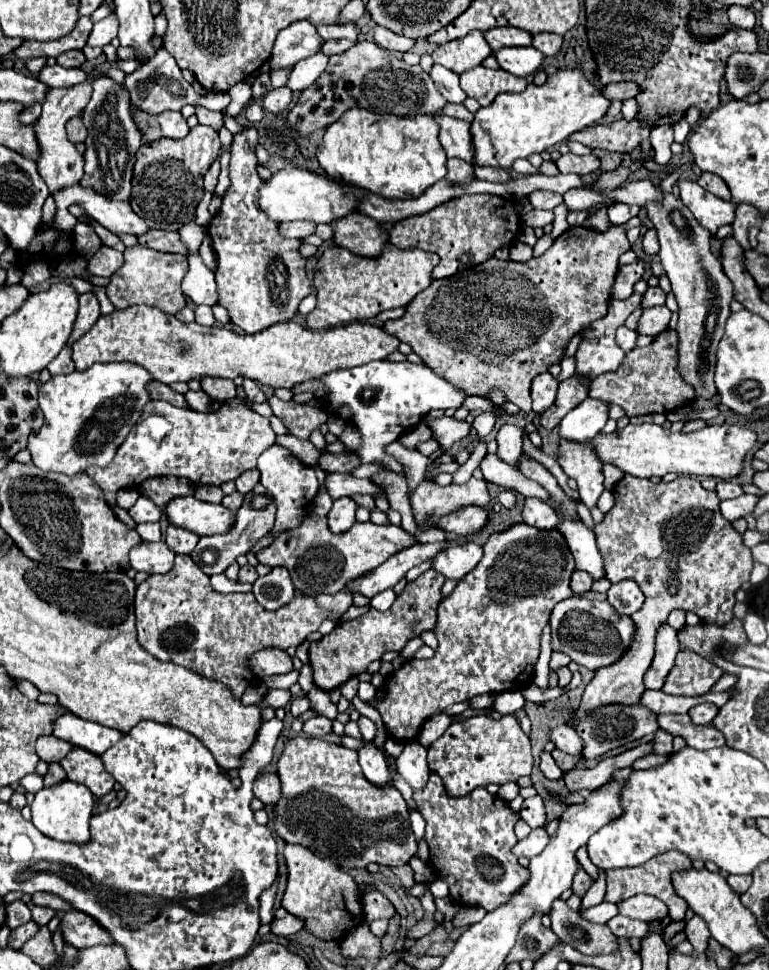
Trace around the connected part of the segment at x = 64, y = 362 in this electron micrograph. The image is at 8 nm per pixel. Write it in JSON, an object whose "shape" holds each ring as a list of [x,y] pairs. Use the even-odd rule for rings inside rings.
{"shape":[[[64,347],[64,349],[58,353],[58,357],[56,357],[54,361],[50,361],[48,371],[52,373],[52,377],[56,377],[56,375],[68,375],[68,373],[74,371],[74,363],[72,363],[70,355],[72,355],[72,349],[70,349],[70,347]]]}

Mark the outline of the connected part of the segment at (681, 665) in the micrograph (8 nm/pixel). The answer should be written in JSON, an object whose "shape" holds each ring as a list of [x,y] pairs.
{"shape":[[[680,651],[676,657],[676,665],[666,677],[666,683],[662,687],[668,695],[684,695],[684,697],[696,697],[710,691],[710,687],[722,677],[722,671],[698,653]]]}

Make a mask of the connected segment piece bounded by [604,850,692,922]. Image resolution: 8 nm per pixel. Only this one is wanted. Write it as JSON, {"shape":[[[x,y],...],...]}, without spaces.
{"shape":[[[672,850],[670,853],[664,853],[662,857],[654,857],[654,861],[648,861],[648,865],[640,865],[640,867],[620,867],[620,869],[608,869],[606,877],[608,877],[608,891],[606,891],[606,901],[610,903],[620,903],[632,895],[638,893],[648,893],[658,897],[660,901],[664,901],[668,907],[671,921],[682,921],[688,910],[688,903],[678,897],[678,893],[674,891],[672,885],[672,873],[674,871],[686,871],[692,867],[692,861],[679,851]]]}

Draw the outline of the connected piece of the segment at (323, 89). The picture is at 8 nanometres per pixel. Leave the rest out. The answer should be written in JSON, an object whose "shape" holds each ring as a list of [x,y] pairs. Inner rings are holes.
{"shape":[[[358,41],[348,51],[330,57],[328,69],[318,77],[314,85],[300,93],[298,103],[286,117],[286,125],[300,137],[306,137],[318,129],[326,129],[352,107],[364,107],[374,113],[392,113],[404,117],[414,113],[436,115],[444,105],[446,99],[438,93],[434,81],[426,71],[422,71],[420,65],[406,65],[396,55],[388,53],[372,41]]]}

